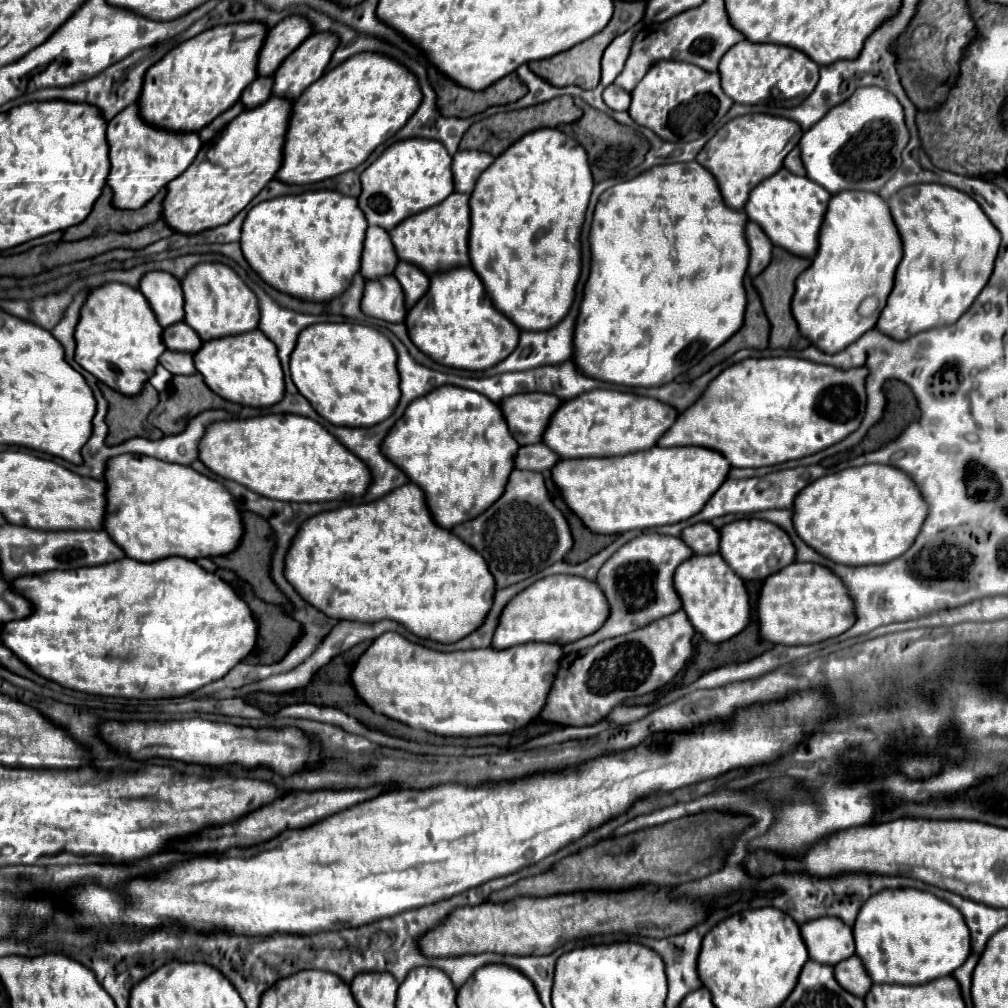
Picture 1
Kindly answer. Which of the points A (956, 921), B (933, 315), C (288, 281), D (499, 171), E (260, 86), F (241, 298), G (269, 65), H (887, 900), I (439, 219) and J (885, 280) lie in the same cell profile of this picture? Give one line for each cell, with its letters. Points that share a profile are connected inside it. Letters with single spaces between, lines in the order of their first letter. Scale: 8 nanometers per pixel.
A H
B
C
D
E
F
G
I
J

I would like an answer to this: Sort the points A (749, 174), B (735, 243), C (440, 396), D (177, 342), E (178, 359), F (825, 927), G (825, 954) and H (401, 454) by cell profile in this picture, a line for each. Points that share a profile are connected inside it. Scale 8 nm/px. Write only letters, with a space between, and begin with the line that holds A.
A
B
C H
D
E
F G

